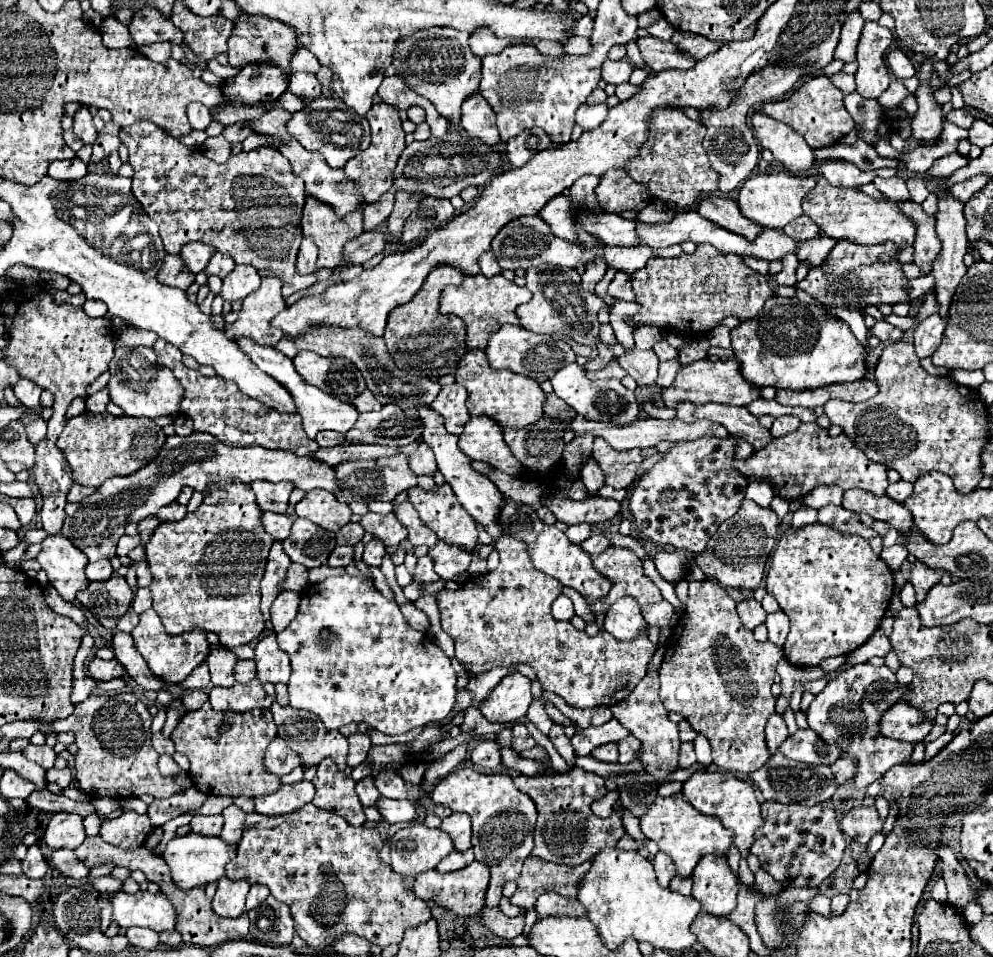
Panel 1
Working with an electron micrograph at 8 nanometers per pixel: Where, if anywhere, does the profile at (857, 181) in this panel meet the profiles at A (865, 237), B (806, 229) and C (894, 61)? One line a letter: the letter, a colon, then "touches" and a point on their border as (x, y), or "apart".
A: touches (837, 186)
B: apart
C: apart

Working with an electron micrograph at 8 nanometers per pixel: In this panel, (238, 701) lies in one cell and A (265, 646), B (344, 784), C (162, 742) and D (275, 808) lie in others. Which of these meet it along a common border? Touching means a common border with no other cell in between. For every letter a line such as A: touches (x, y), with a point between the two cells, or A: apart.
A: touches (264, 681)
B: apart
C: apart
D: apart

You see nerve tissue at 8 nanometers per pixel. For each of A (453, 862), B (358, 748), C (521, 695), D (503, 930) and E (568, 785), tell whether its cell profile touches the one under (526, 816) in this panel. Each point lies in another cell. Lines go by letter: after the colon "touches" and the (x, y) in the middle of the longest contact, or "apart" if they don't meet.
A: touches (473, 853)
B: apart
C: apart
D: touches (490, 908)
E: touches (535, 808)

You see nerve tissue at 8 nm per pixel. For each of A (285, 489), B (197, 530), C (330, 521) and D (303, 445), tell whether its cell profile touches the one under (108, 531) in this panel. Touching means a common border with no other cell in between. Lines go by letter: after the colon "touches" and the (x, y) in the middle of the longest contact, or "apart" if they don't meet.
A: touches (274, 482)
B: touches (226, 480)
C: touches (324, 489)
D: touches (251, 444)

